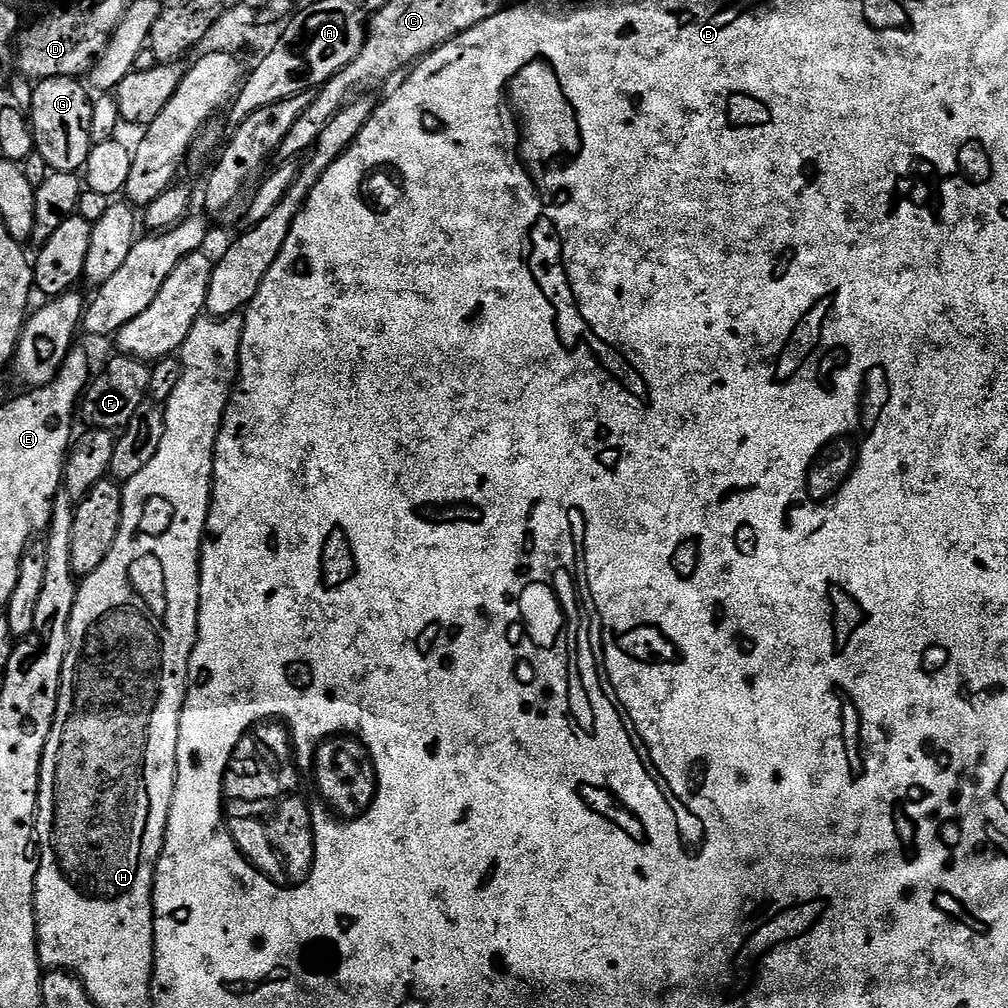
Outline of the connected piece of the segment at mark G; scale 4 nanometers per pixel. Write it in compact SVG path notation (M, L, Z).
M71 76L42 80L33 87L30 123L32 133L36 136L35 151L40 152L42 158L46 158L52 172L79 173L88 161L94 137L92 104L88 101L87 91L89 89L79 79Z

